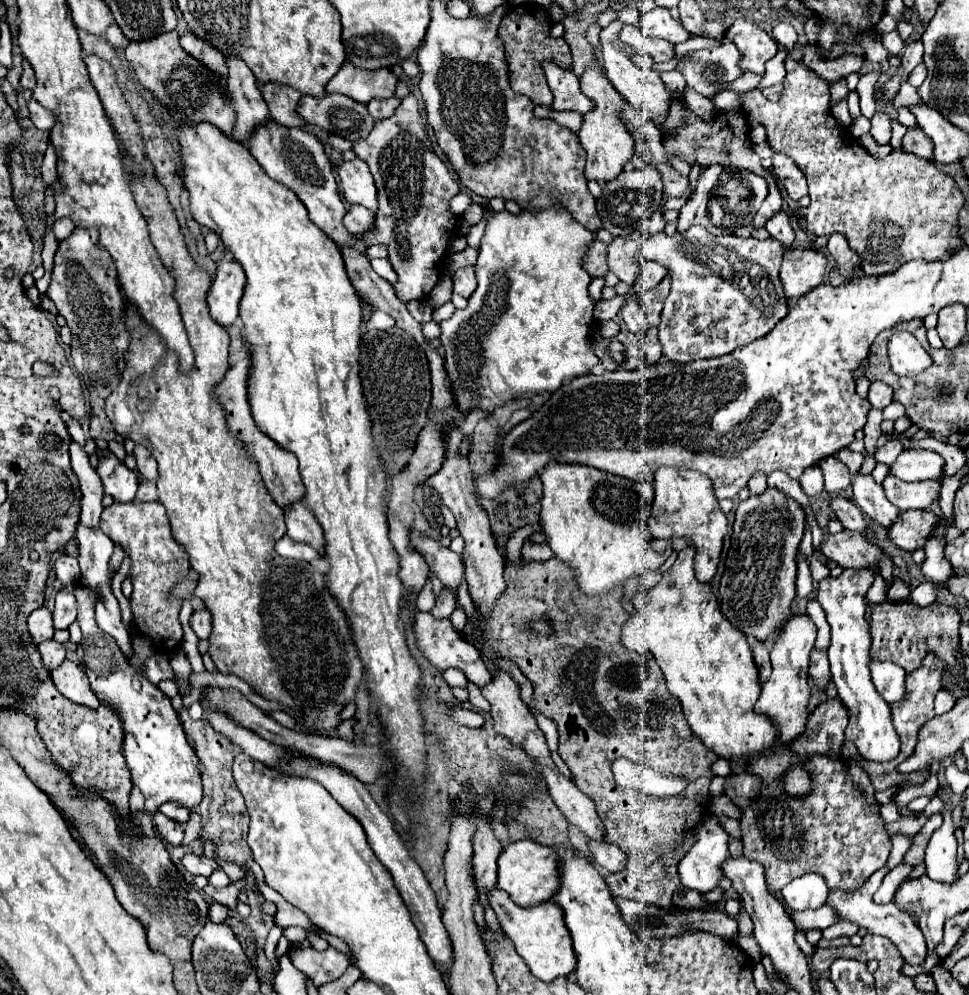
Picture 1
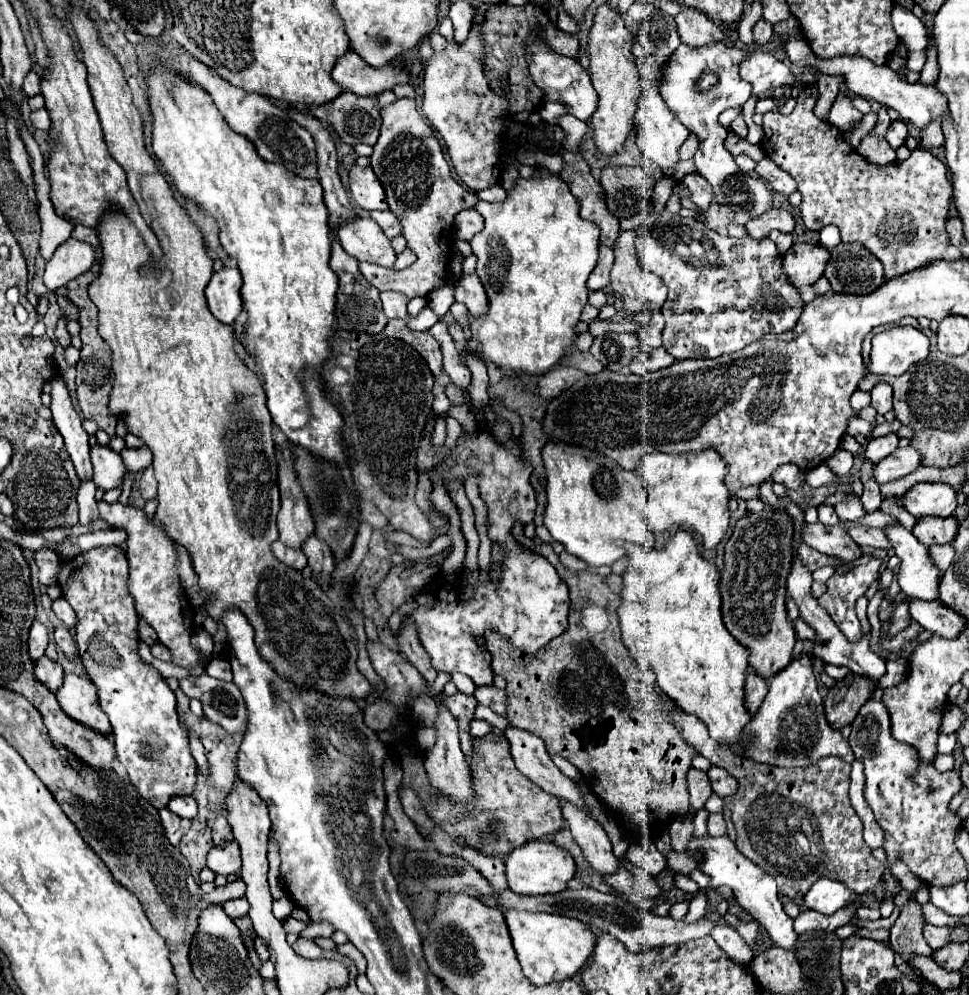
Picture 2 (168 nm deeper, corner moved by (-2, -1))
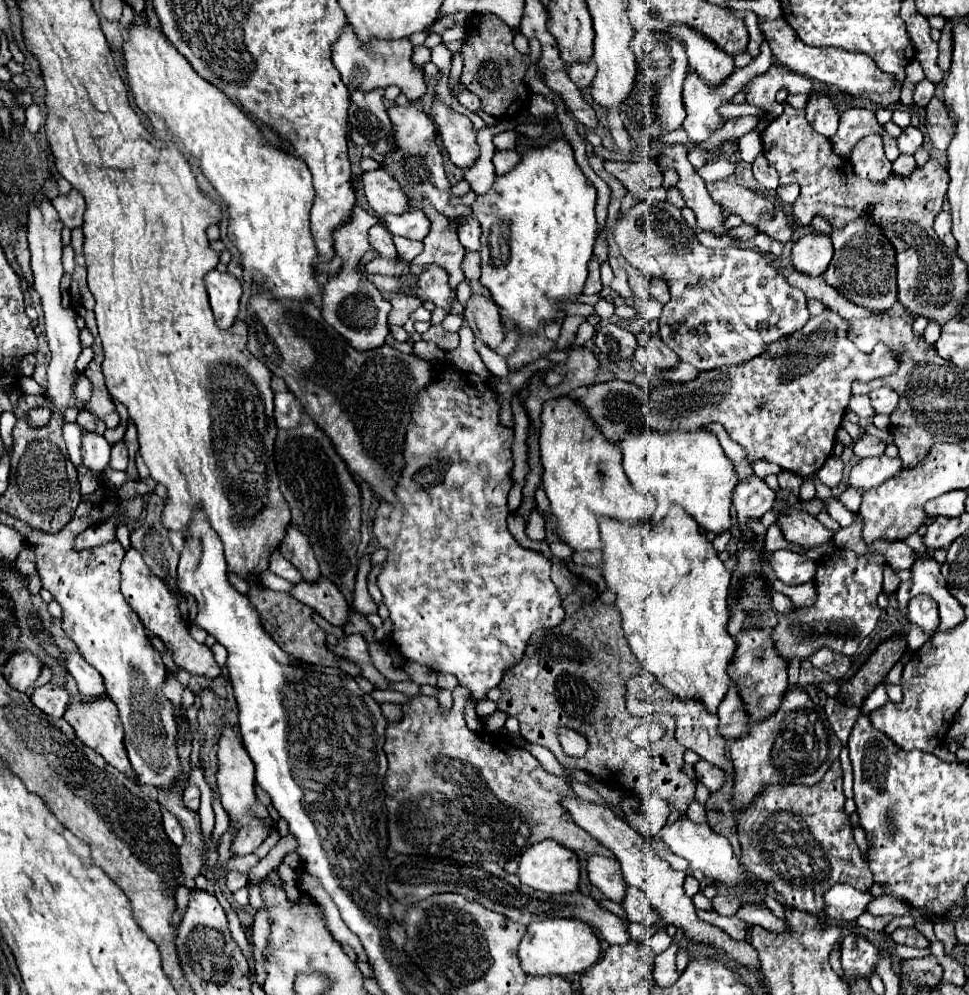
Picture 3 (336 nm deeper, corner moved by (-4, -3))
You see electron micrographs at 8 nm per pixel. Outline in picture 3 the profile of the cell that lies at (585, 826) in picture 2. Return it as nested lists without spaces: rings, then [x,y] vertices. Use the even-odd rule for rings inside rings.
[[[592,855],[588,859],[588,875],[590,875],[590,883],[594,887],[598,887],[606,899],[610,899],[614,903],[624,901],[626,881],[622,877],[622,871],[620,871],[620,865],[616,863],[616,859]]]

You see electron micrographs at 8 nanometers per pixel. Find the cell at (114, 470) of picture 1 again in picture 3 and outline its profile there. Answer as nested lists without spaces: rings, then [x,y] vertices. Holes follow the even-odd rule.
[[[98,433],[82,435],[82,463],[90,467],[94,473],[102,473],[110,461],[110,445]]]

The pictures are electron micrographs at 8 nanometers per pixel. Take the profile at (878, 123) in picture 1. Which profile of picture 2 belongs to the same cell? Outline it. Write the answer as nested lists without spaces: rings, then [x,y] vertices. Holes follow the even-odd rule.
[[[892,121],[892,125],[888,127],[888,131],[886,131],[886,135],[884,135],[884,139],[890,143],[890,147],[892,149],[898,149],[900,145],[904,145],[904,141],[906,141],[906,135],[908,135],[908,125],[904,123],[904,121]]]

